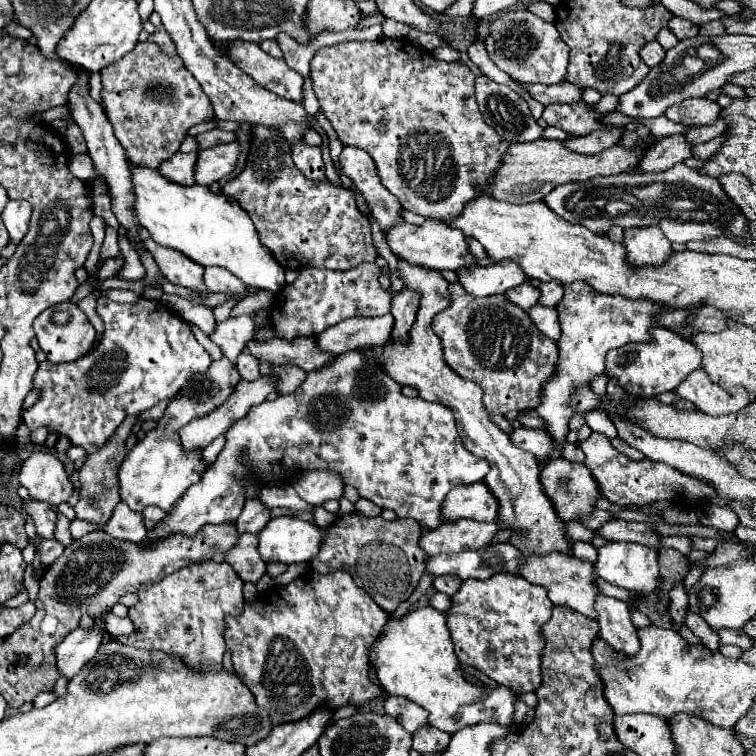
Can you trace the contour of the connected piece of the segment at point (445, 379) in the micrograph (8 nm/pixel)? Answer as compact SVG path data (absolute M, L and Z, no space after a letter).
M399 260L399 272L403 278L403 284L411 290L417 290L421 294L421 306L417 312L417 320L411 326L407 342L391 340L385 346L377 346L373 350L365 350L365 356L375 360L387 376L391 376L401 386L413 386L417 388L419 396L429 402L439 402L447 406L457 420L457 430L463 440L463 446L473 452L479 458L485 458L491 466L489 474L483 478L483 484L489 488L489 492L499 502L499 514L497 522L501 522L503 528L509 528L513 536L509 538L509 544L513 544L517 550L529 556L545 556L549 552L571 552L571 540L565 536L567 528L565 524L555 516L555 510L549 502L549 498L543 494L539 484L539 462L531 452L525 452L517 446L513 446L509 434L505 434L499 426L495 426L489 418L489 412L483 408L483 388L471 380L463 380L457 376L449 364L443 360L443 346L439 336L431 330L431 320L437 312L445 310L449 306L449 282L437 272L427 270L421 266L411 266L403 260Z

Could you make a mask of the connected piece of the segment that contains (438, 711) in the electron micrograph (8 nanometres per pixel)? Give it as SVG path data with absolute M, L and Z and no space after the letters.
M431 606L417 608L397 620L387 620L383 632L369 648L369 664L387 694L403 696L425 708L431 726L437 730L455 734L457 730L479 722L513 724L513 702L517 694L507 686L487 686L483 690L463 678L459 660L451 648L445 614Z

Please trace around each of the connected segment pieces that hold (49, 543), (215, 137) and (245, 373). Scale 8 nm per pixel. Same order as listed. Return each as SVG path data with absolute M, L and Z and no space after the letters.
M39 538L39 540L35 542L35 546L37 546L37 550L39 550L39 558L41 558L43 566L51 566L51 564L63 554L63 550L65 550L63 544L57 542L55 538L53 538L53 540Z
M207 130L203 134L199 134L197 138L197 144L199 144L199 152L201 150L207 150L207 148L213 148L217 144L227 144L227 142L233 142L235 140L235 134L233 132L225 132L225 130Z
M241 354L239 360L237 360L237 368L239 368L239 374L241 374L241 380L255 380L259 378L259 360L251 354Z

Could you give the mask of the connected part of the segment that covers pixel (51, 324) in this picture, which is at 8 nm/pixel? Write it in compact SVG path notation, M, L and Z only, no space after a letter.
M73 302L55 304L55 306L47 308L45 312L41 312L33 322L33 330L39 340L41 350L47 354L47 360L53 364L73 362L73 360L85 356L95 342L95 328L89 324L85 312Z

